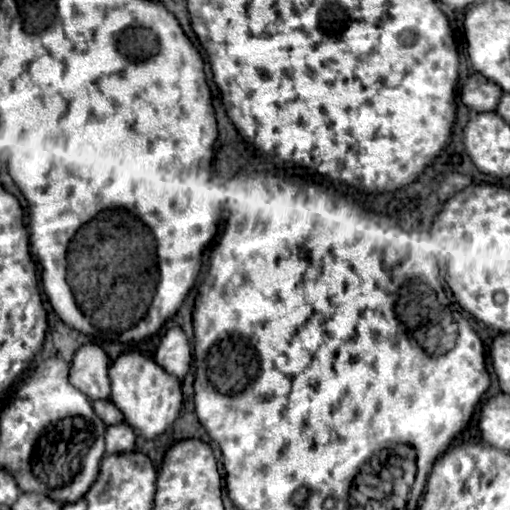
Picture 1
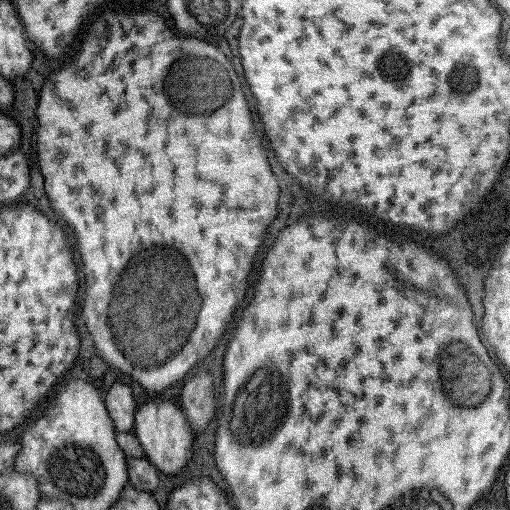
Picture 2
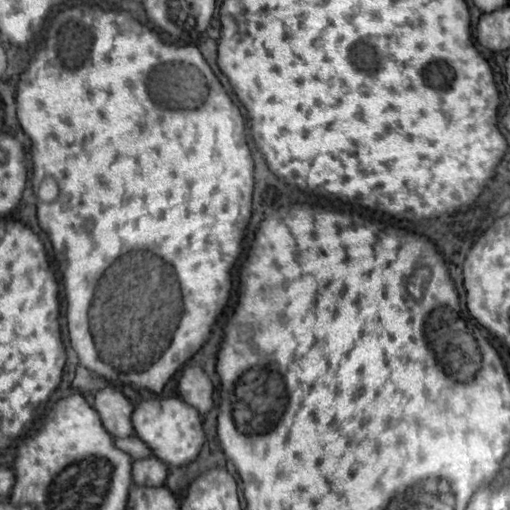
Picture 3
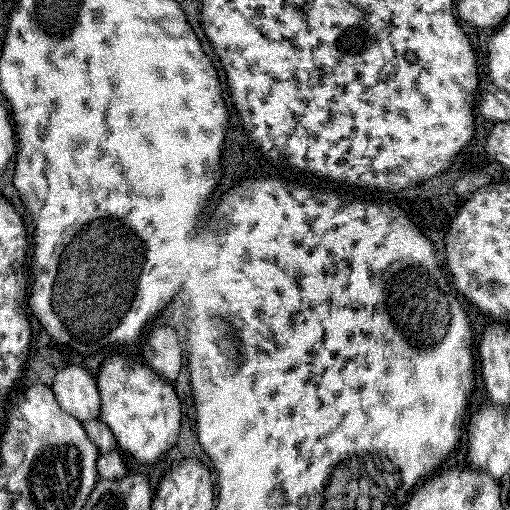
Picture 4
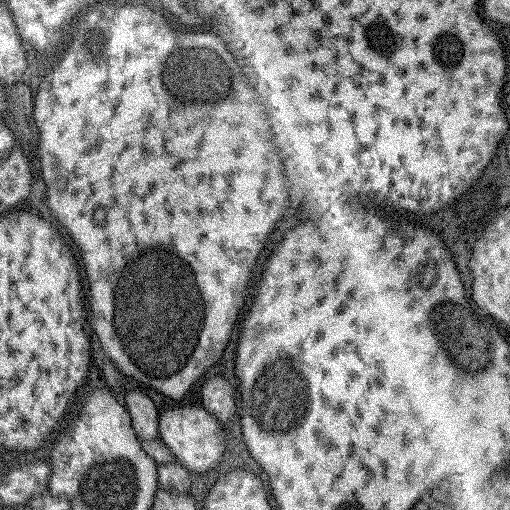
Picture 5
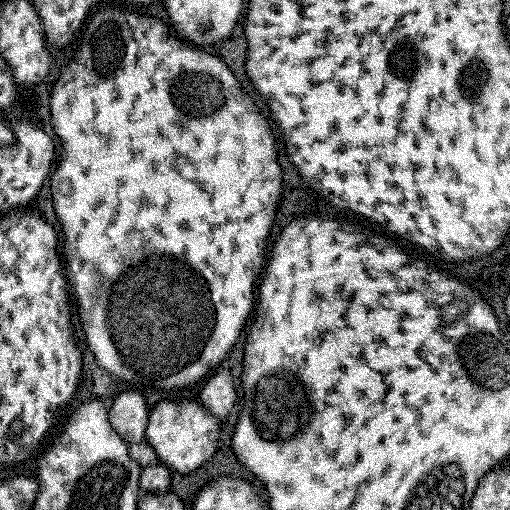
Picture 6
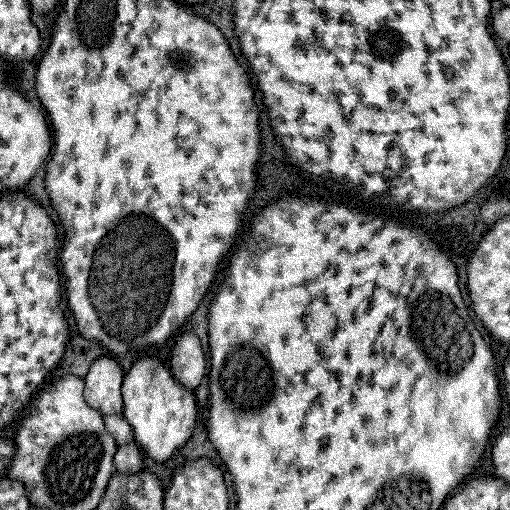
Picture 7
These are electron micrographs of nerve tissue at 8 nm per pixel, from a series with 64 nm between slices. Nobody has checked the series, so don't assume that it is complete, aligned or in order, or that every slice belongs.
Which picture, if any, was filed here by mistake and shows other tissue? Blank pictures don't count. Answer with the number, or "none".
none

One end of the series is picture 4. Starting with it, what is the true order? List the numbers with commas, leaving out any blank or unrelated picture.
4, 7, 1, 6, 3, 5, 2

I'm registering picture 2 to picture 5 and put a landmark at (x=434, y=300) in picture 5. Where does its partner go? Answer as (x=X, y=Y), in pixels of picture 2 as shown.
(x=439, y=330)

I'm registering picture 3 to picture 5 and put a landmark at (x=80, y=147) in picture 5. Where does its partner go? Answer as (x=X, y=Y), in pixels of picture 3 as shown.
(x=70, y=157)

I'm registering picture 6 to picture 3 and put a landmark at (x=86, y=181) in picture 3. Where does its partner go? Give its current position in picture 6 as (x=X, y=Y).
(x=106, y=184)

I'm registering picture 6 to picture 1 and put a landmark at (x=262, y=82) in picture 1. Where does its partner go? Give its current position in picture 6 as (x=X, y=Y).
(x=328, y=126)

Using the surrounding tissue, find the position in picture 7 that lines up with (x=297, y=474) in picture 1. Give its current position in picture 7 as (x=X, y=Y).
(x=312, y=504)

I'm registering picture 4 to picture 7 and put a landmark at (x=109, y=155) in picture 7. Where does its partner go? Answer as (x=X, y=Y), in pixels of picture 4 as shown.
(x=83, y=158)

